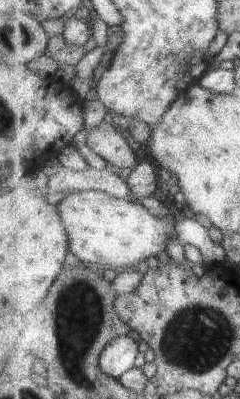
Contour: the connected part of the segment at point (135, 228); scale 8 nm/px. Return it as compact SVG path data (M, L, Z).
M98 189L73 192L59 204L59 210L69 230L71 252L85 264L100 269L112 268L121 271L136 268L142 260L146 261L150 256L157 257L162 250L166 251L168 240L172 236L177 238L178 234L175 222L171 223L156 216L146 205Z

